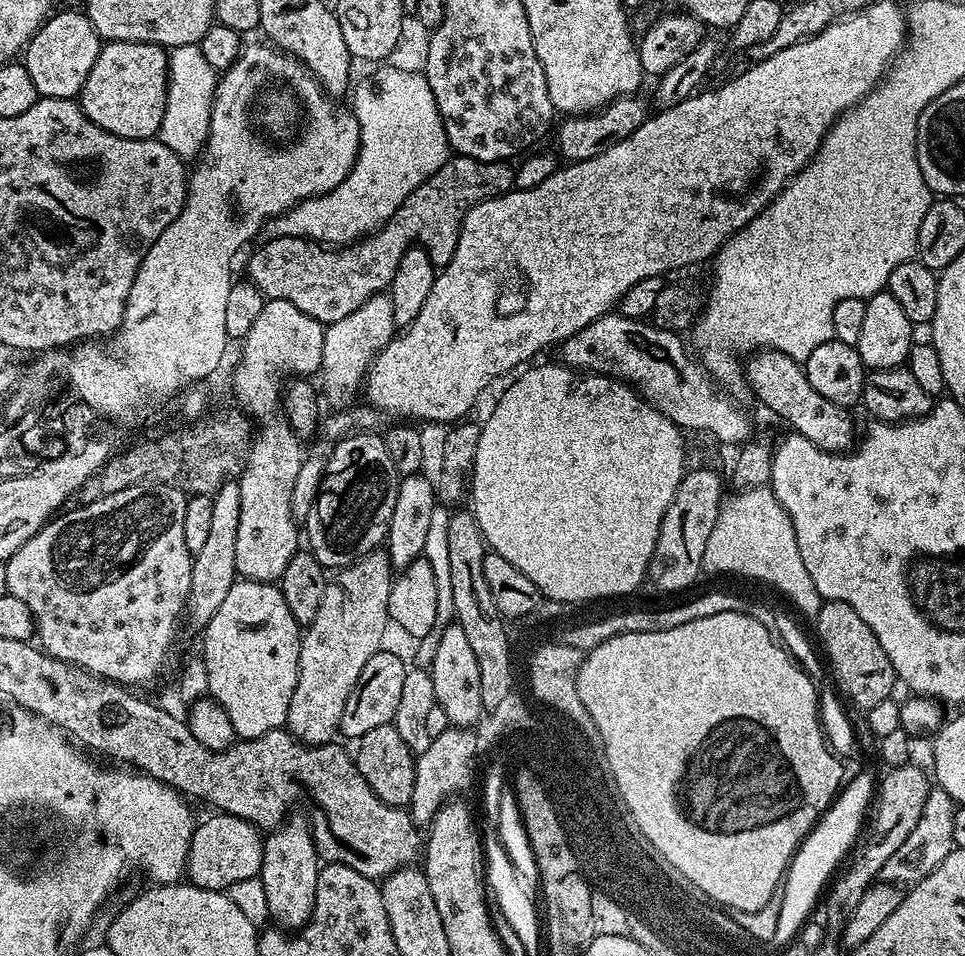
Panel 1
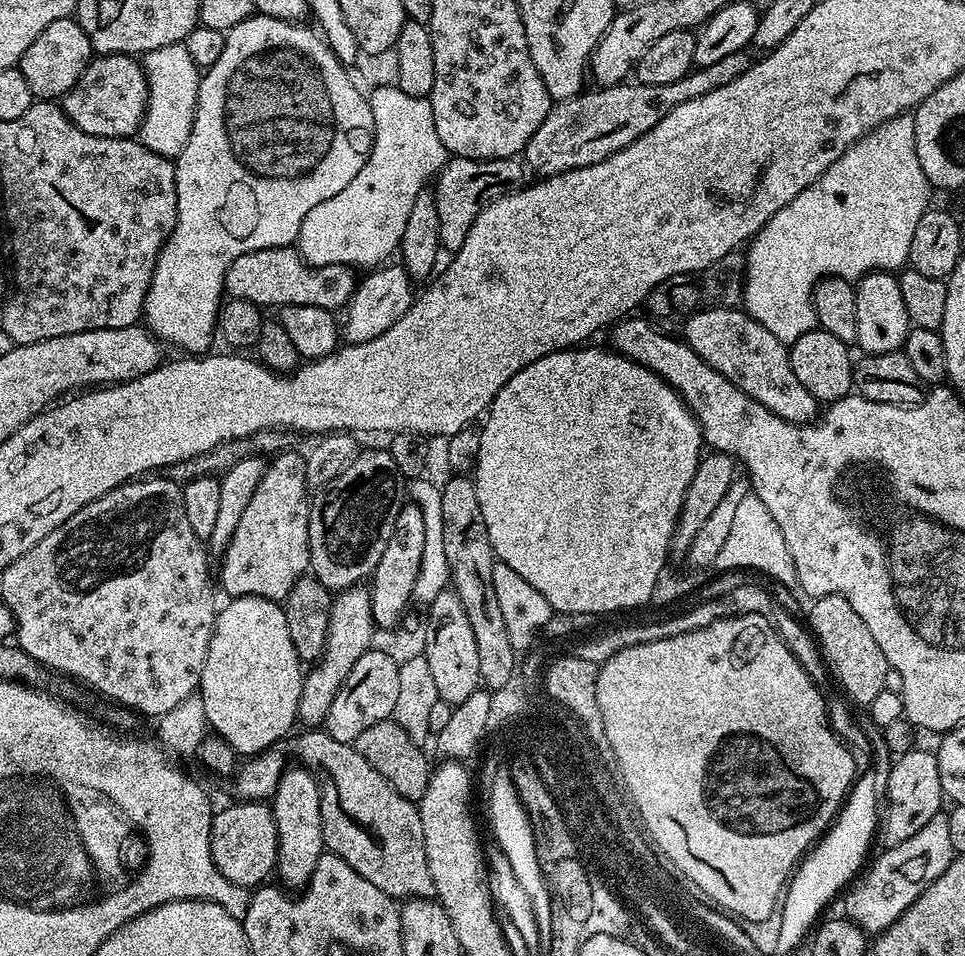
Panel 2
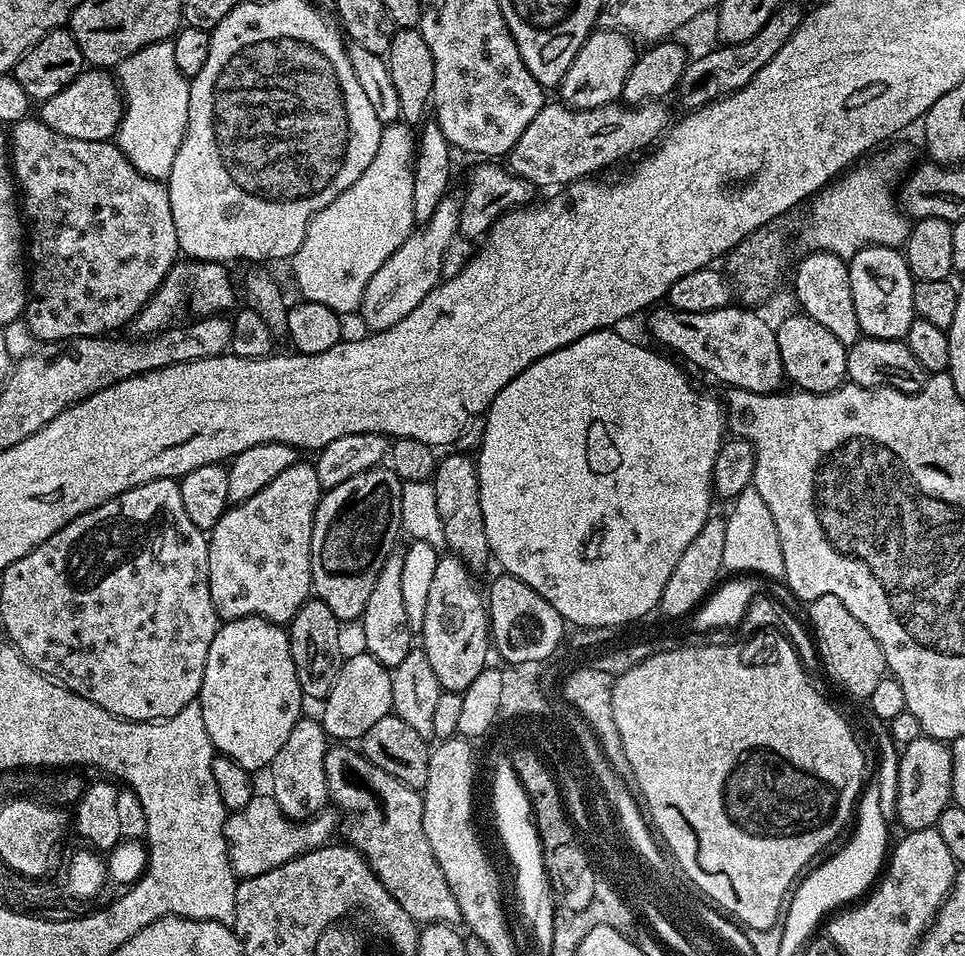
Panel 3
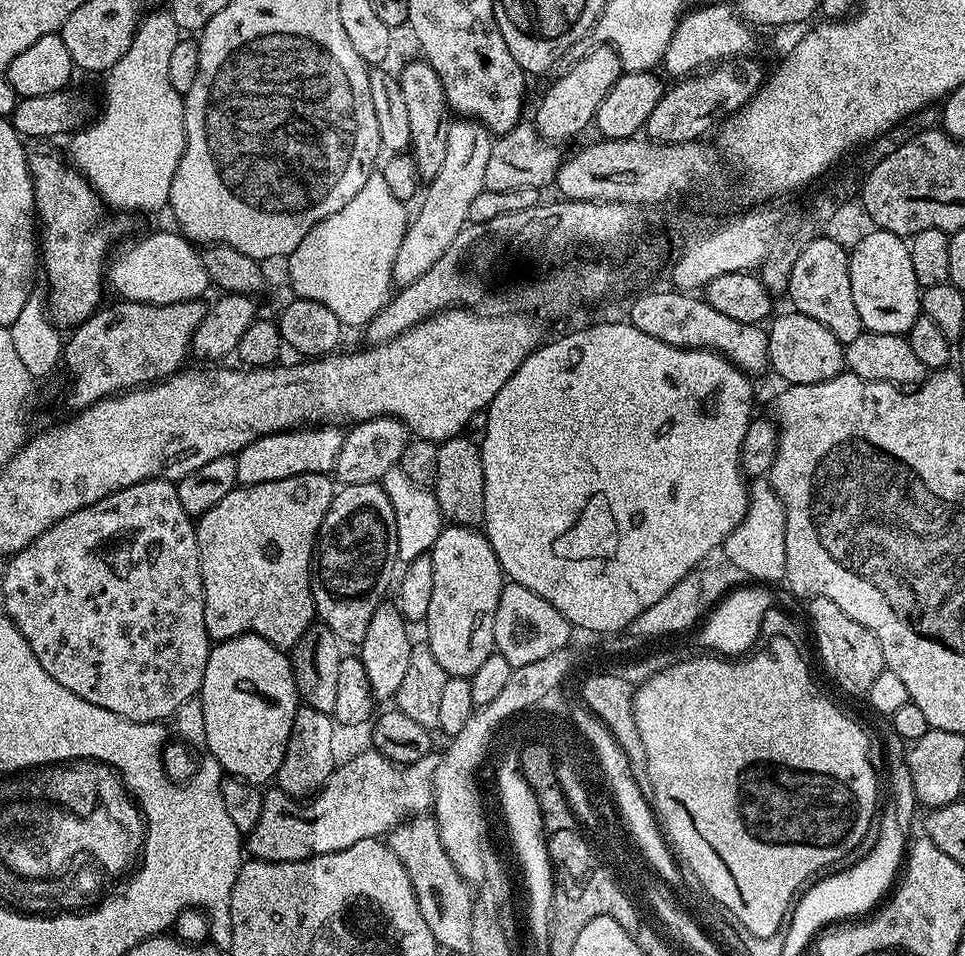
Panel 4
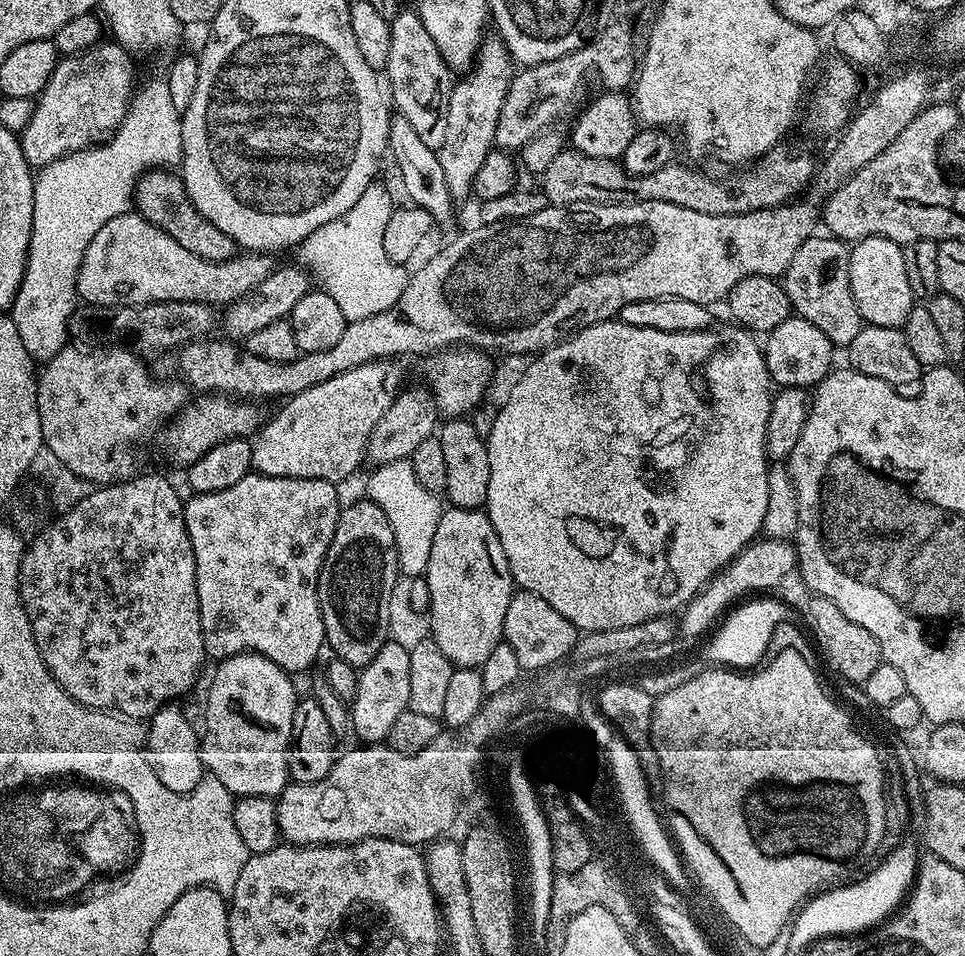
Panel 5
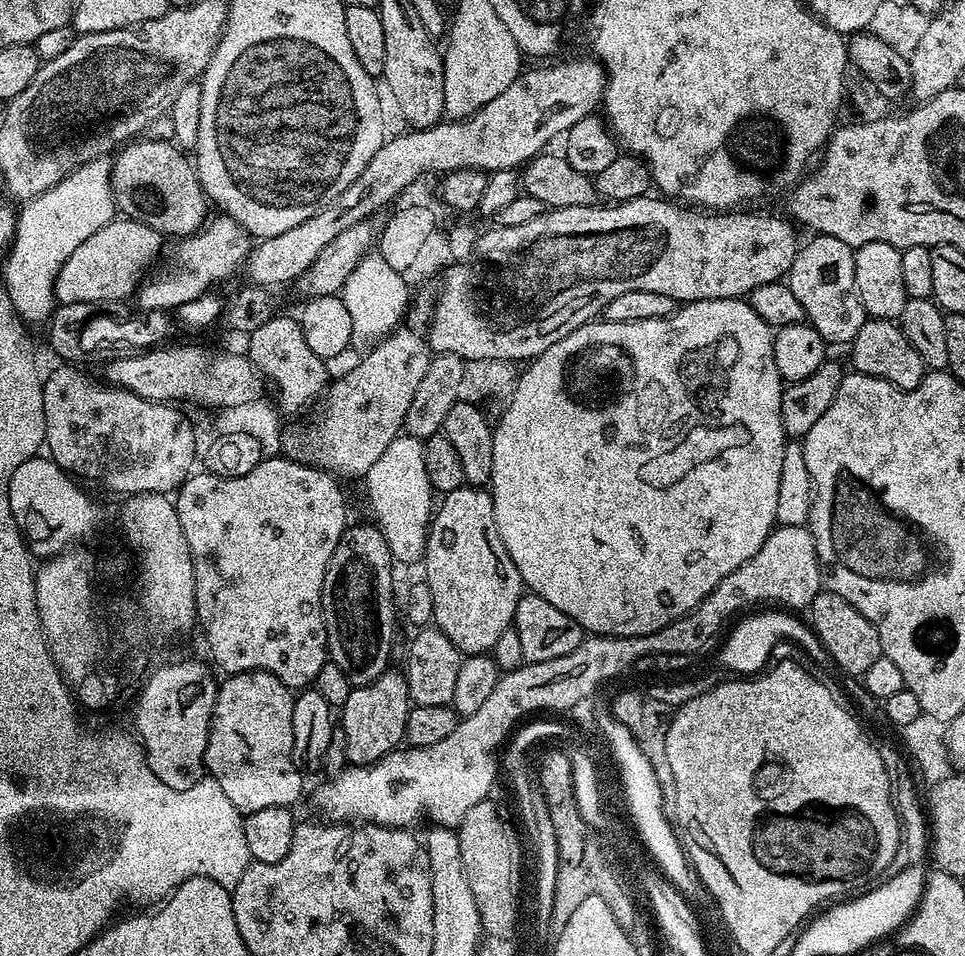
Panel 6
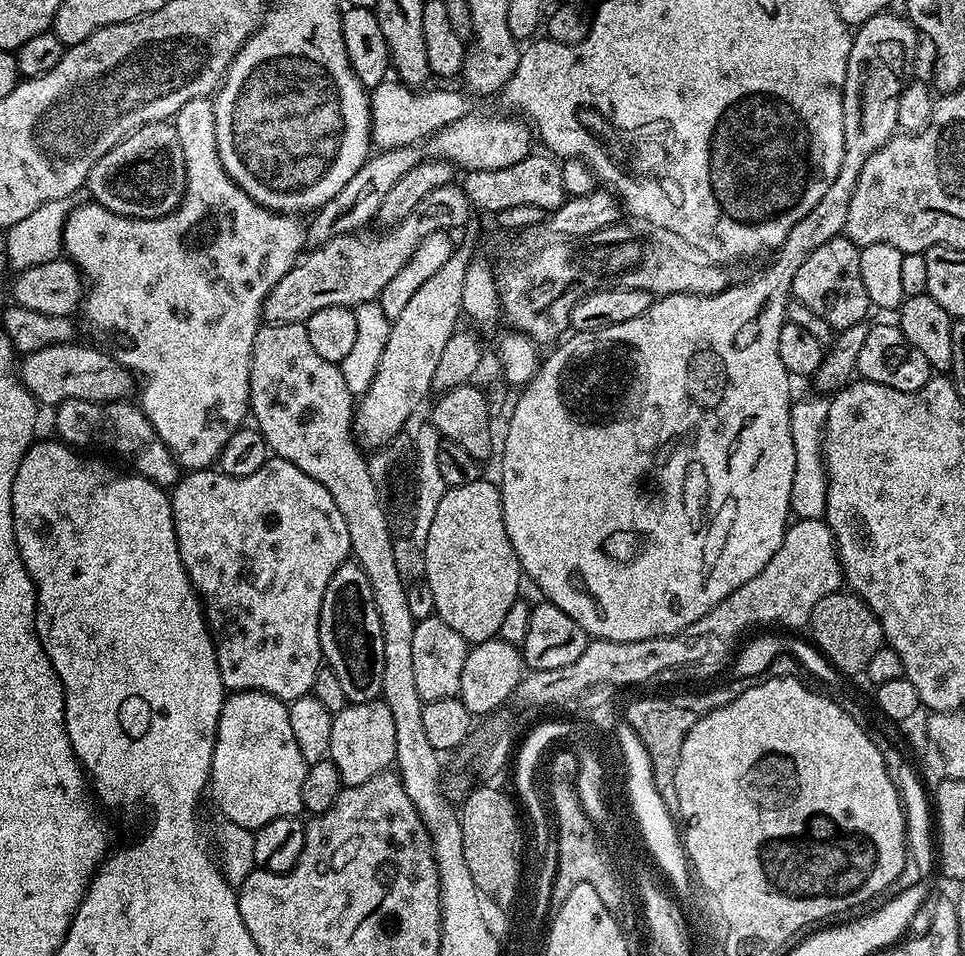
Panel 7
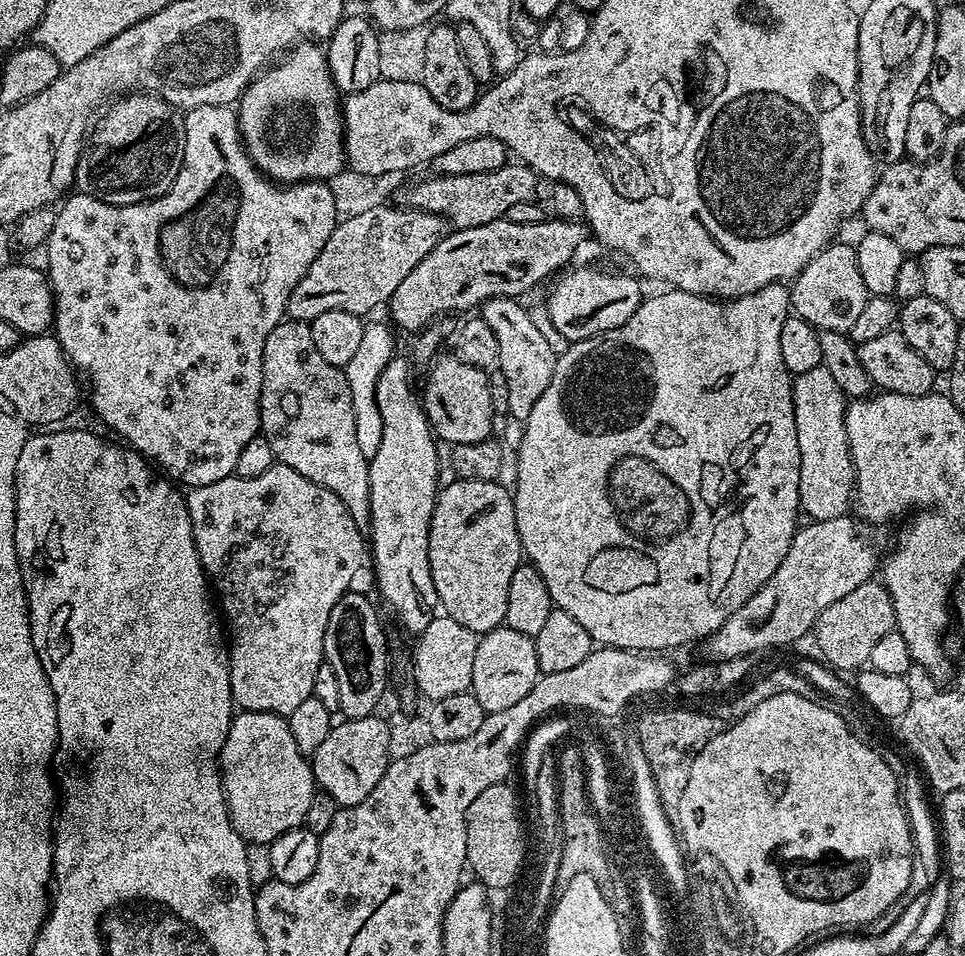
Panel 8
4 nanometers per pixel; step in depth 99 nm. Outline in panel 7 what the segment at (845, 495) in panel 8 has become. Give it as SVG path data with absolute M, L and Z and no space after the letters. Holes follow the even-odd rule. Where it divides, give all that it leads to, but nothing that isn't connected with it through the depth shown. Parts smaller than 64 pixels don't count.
M823 395L804 396L795 401L790 414L794 438L794 486L790 486L791 515L802 520L821 519L826 510L828 473L824 470L824 428L828 417L828 400Z

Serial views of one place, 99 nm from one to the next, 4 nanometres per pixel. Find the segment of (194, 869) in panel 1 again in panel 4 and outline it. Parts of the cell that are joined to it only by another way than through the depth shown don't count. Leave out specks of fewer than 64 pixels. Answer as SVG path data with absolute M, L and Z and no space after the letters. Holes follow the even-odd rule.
M367 751L350 757L345 764L344 761L337 763L327 784L307 802L287 796L279 786L269 787L264 792L262 818L258 818L258 826L254 826L254 830L246 836L247 855L257 860L290 862L346 850L346 846L354 846L354 842L387 837L393 828L404 823L406 817L419 816L433 807L436 787L432 779L436 773L436 760L431 755L403 765L390 762L390 758L381 752Z

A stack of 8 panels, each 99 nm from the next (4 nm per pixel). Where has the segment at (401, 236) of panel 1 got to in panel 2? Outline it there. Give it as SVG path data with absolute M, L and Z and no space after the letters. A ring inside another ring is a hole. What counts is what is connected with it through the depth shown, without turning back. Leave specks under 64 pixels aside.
M458 156L449 159L434 180L441 245L447 251L449 248L449 253L456 253L462 242L466 242L466 234L470 234L474 218L478 218L478 214L490 201L525 187L524 172L526 173L525 165L516 158L471 160ZM295 247L263 248L230 262L224 279L225 293L231 299L267 306L318 306L329 310L343 309L356 290L358 276L345 264L314 268Z

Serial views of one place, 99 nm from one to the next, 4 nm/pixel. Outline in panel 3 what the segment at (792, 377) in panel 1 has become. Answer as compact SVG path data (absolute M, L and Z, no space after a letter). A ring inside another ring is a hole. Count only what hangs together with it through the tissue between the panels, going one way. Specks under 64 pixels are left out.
M656 306L647 316L648 328L657 340L655 343L665 344L660 346L669 353L677 352L672 354L681 361L689 360L694 367L709 372L728 388L770 394L781 391L783 384L780 383L785 383L786 377L782 358L778 354L776 329L771 323L768 325L758 313L743 306L729 306L702 314L676 312L667 306Z

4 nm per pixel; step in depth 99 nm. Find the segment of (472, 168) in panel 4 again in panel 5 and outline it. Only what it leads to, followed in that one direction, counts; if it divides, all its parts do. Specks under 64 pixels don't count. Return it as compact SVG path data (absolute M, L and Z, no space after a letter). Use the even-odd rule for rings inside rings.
M488 38L480 45L476 63L472 65L470 71L461 75L452 85L449 109L446 111L446 140L440 147L438 155L445 174L446 185L449 186L449 192L454 198L472 196L472 183L478 174L478 169L482 167L482 162L486 162L486 154L494 150L498 114L502 114L502 102L506 98L513 75L514 61L508 55L508 48L504 41L499 38L493 38L493 40Z

